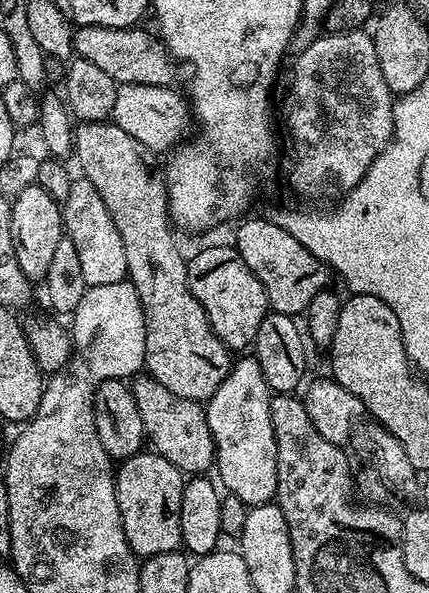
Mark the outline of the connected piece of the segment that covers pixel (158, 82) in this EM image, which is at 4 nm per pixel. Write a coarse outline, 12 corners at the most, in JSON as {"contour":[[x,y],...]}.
{"contour":[[79,26],[74,55],[116,85],[171,86],[176,61],[142,27]]}

